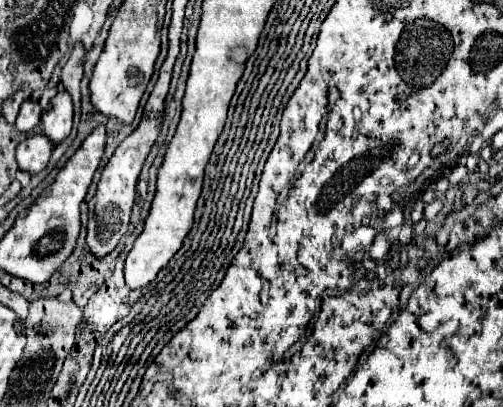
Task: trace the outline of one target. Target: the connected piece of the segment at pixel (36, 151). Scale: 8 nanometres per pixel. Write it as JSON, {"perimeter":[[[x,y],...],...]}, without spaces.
{"perimeter":[[[32,134],[18,144],[16,162],[22,172],[40,174],[52,154],[52,142],[44,134]]]}

